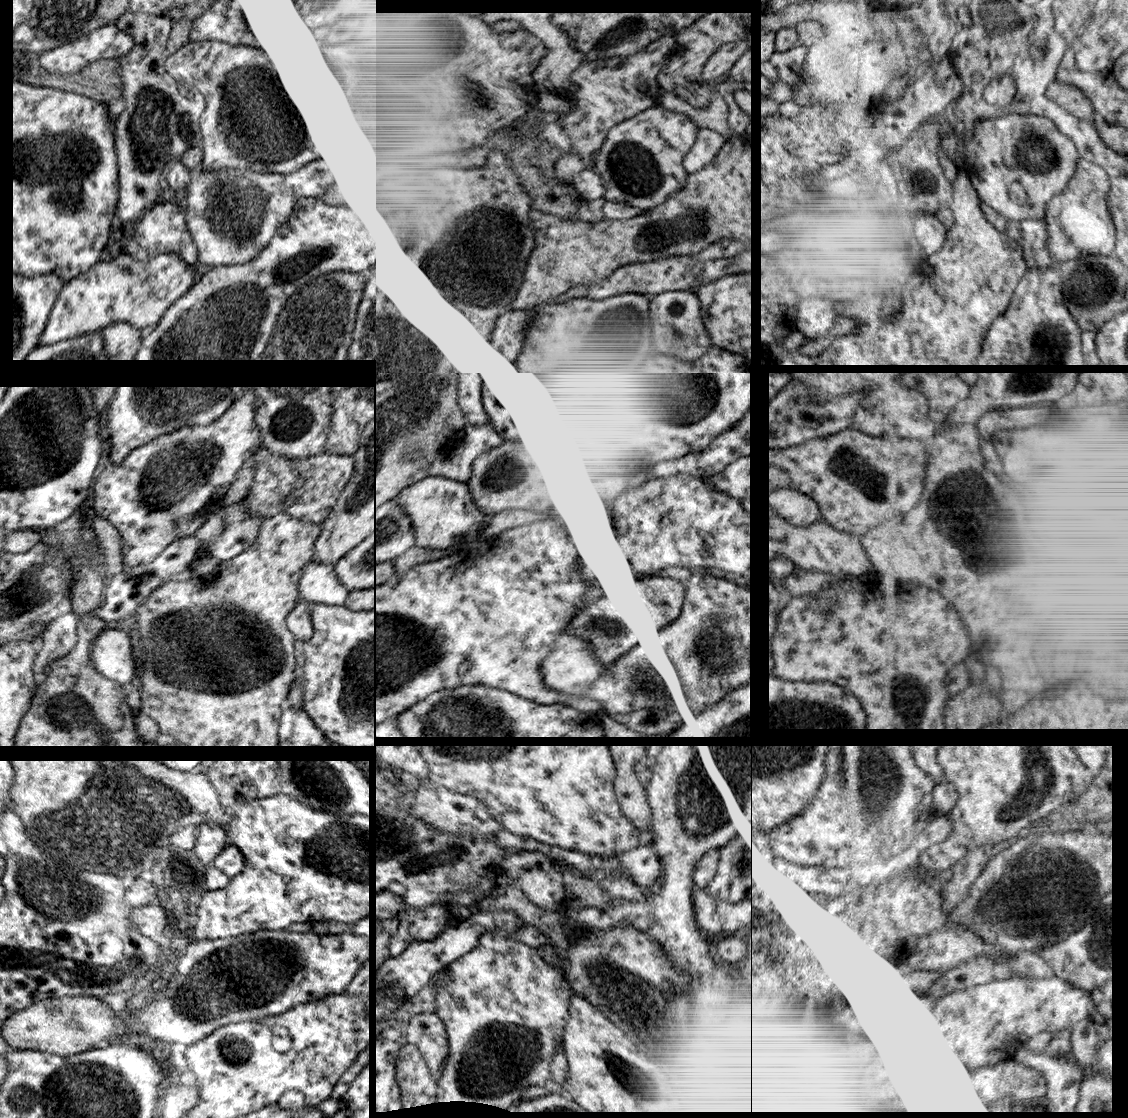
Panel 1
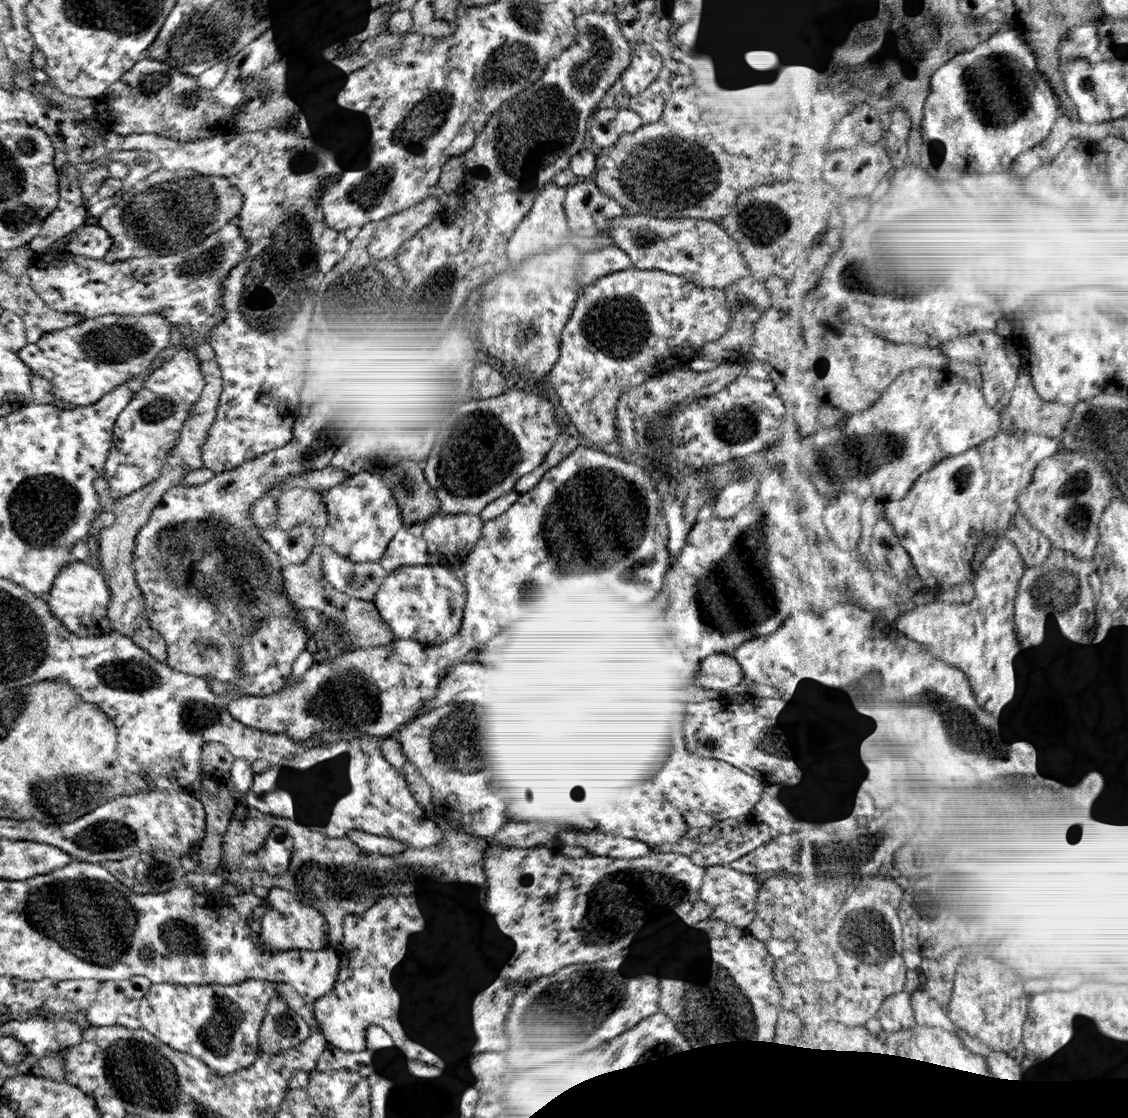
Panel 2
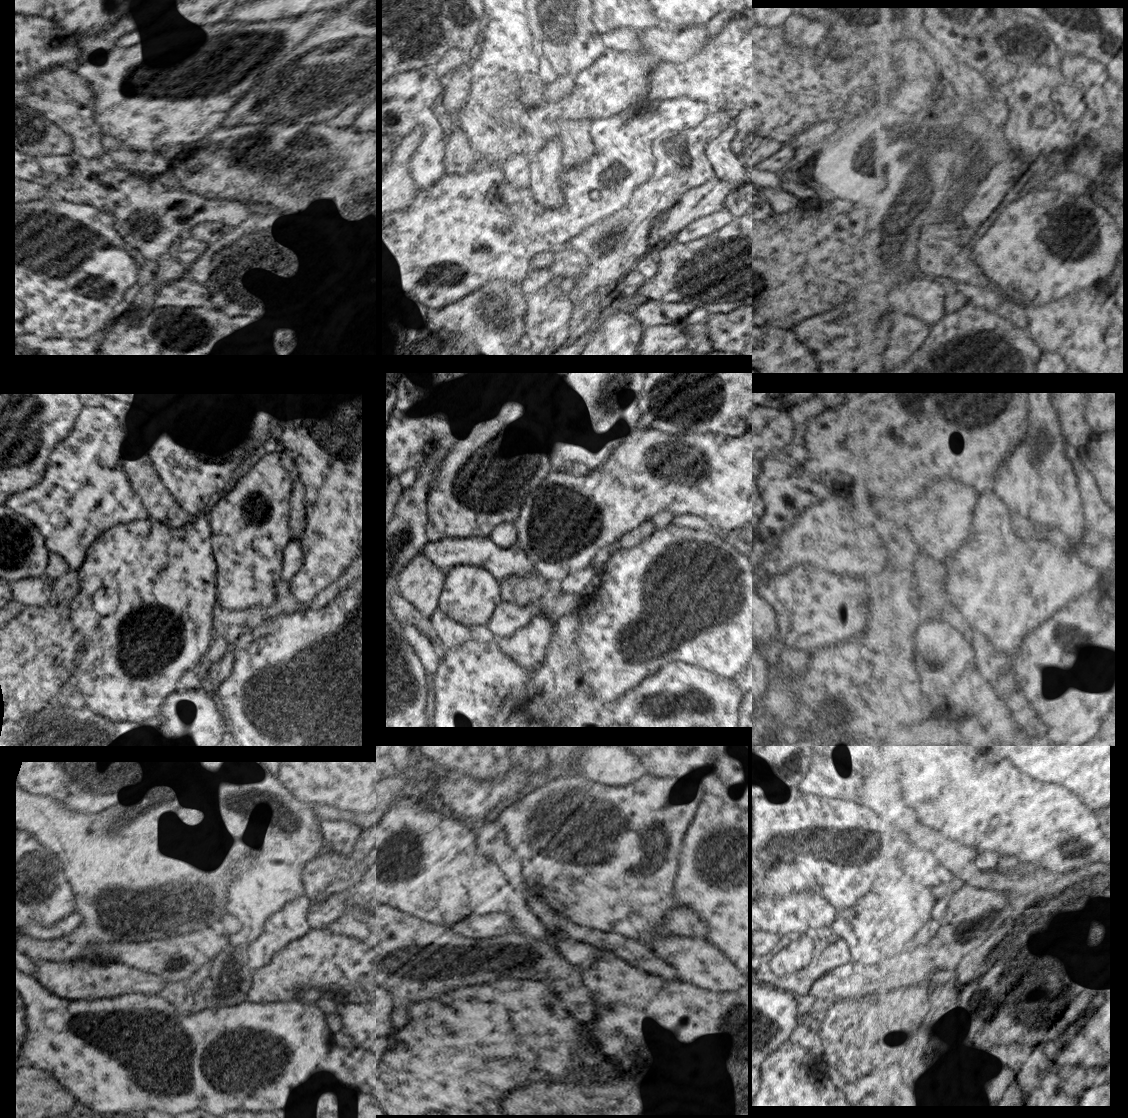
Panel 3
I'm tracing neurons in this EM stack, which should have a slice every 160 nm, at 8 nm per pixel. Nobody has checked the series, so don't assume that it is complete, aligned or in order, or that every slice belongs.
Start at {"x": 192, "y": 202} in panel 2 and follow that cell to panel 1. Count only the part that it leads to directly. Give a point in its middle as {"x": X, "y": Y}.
{"x": 232, "y": 216}

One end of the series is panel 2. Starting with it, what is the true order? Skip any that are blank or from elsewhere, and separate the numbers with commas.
2, 3, 1

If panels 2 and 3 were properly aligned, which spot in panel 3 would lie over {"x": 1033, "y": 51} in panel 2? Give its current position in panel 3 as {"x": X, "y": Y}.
{"x": 1099, "y": 193}

